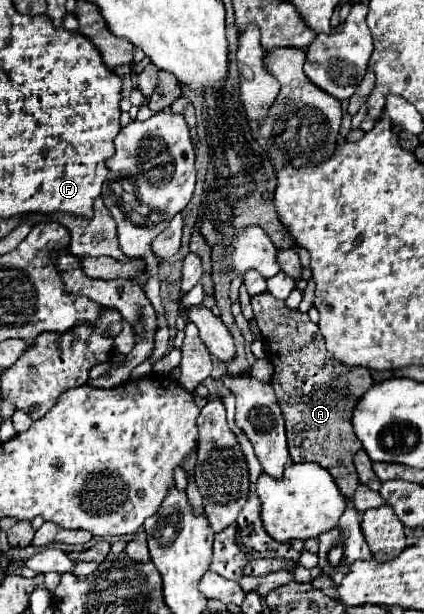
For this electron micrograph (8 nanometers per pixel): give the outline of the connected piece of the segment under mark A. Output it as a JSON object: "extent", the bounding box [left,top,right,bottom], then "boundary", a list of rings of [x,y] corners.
{"extent":[251,291,373,497],"boundary":[[[269,291],[251,299],[255,321],[269,347],[269,359],[275,367],[271,385],[285,417],[289,453],[295,463],[317,461],[333,475],[339,491],[353,497],[359,479],[353,465],[353,455],[361,449],[351,425],[351,413],[363,393],[373,385],[365,367],[351,367],[335,361],[323,345],[319,327],[299,309],[289,309],[285,301],[271,297]]]}

